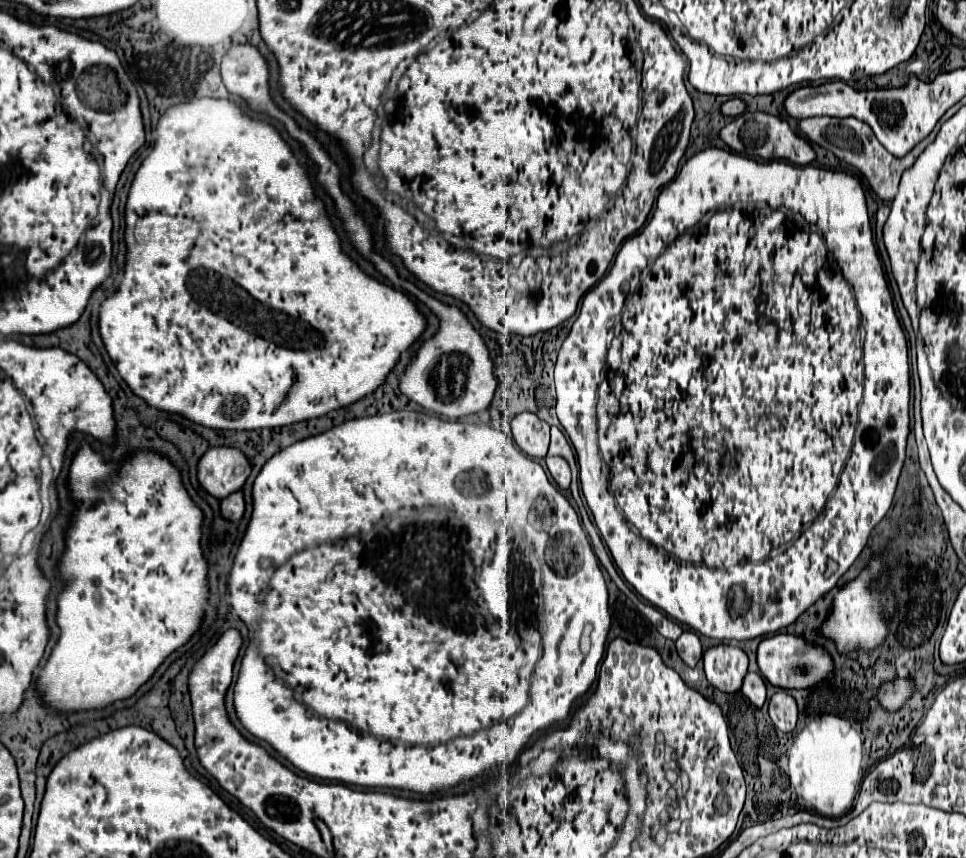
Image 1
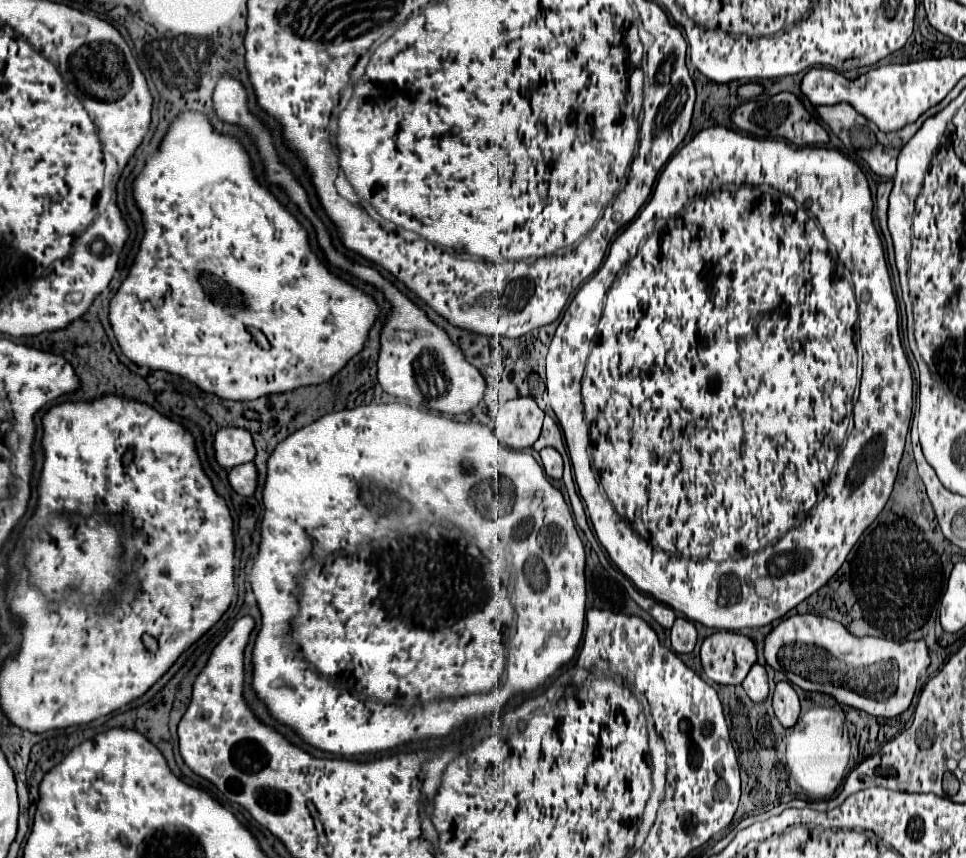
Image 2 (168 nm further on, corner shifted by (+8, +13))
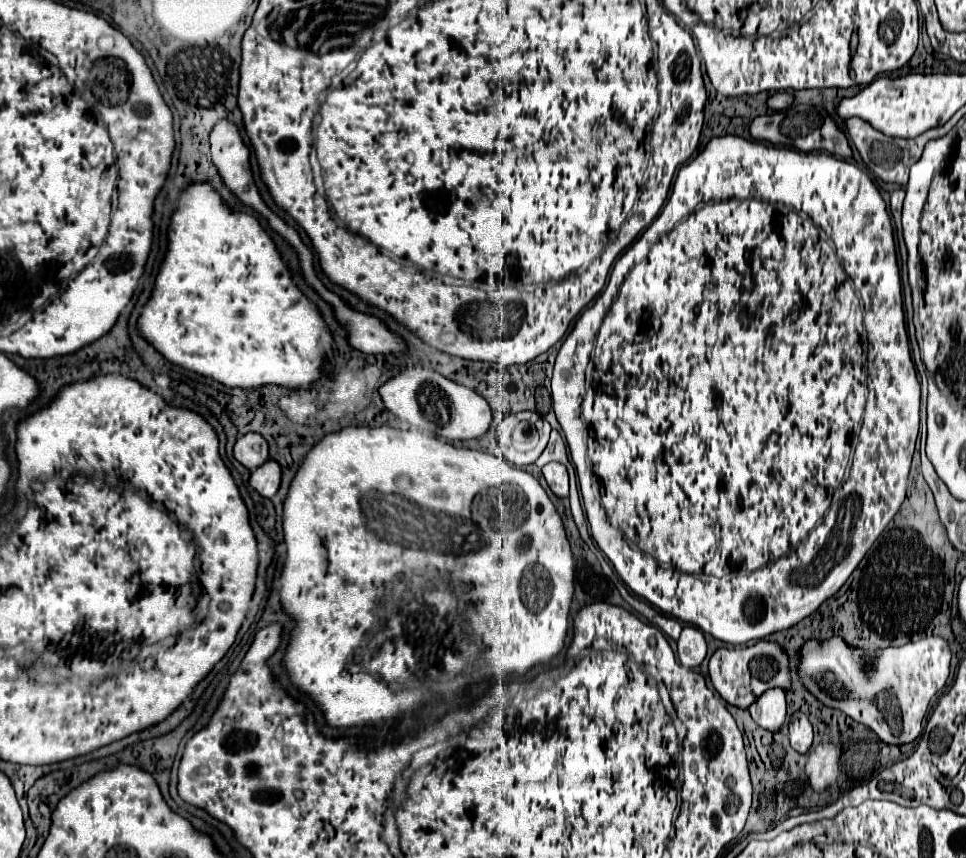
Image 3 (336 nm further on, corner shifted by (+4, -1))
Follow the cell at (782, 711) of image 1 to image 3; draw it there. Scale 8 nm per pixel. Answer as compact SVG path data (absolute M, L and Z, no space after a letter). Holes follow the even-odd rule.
M795 711L791 715L789 739L791 739L791 747L795 751L799 751L799 753L807 753L809 751L809 747L813 743L813 729L811 729L811 723L809 723L805 713Z

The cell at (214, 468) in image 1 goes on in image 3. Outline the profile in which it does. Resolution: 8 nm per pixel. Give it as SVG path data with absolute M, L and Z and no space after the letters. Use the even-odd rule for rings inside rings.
M247 433L235 441L233 457L249 471L257 469L269 459L267 441L259 433Z

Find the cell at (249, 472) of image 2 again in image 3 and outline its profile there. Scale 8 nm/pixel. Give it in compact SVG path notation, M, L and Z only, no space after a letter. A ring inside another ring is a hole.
M267 461L265 465L257 467L251 477L249 477L249 485L265 499L271 499L277 489L279 489L279 483L281 483L281 469L275 461Z

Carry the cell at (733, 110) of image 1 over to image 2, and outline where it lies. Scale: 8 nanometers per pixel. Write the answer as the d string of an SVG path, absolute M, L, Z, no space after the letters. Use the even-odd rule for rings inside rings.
M747 83L747 85L741 85L737 93L739 93L741 99L753 99L753 97L763 93L763 85L759 85L759 83Z

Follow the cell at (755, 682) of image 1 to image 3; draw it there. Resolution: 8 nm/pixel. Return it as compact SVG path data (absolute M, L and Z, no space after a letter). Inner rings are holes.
M779 687L765 691L765 695L759 695L755 703L749 707L749 713L759 727L777 731L787 719L785 693Z

